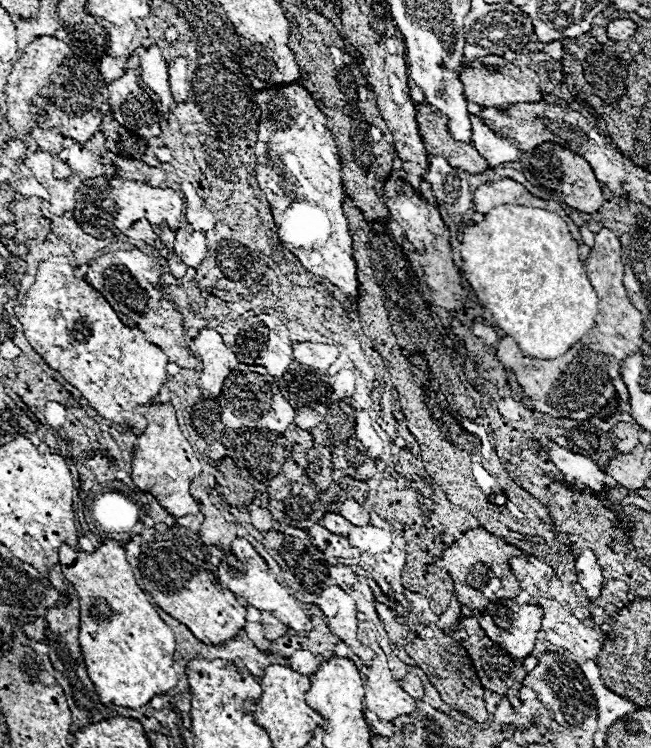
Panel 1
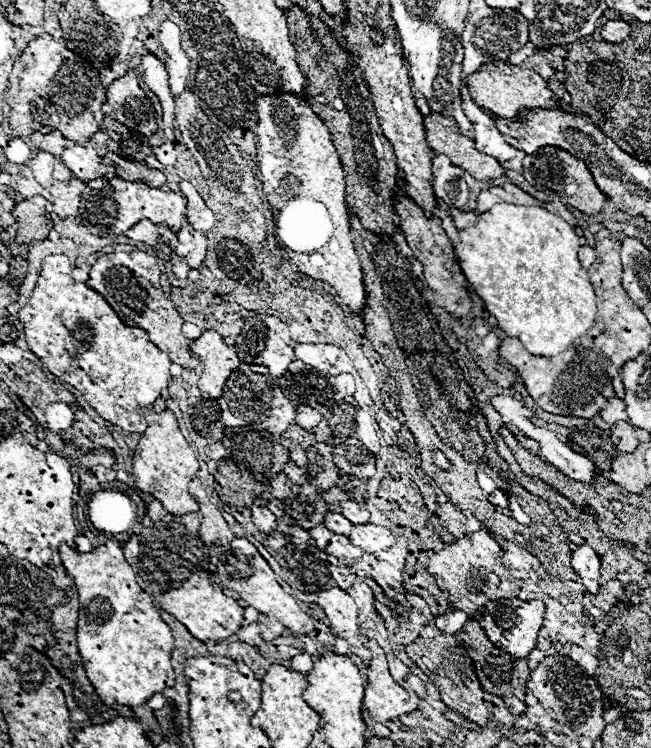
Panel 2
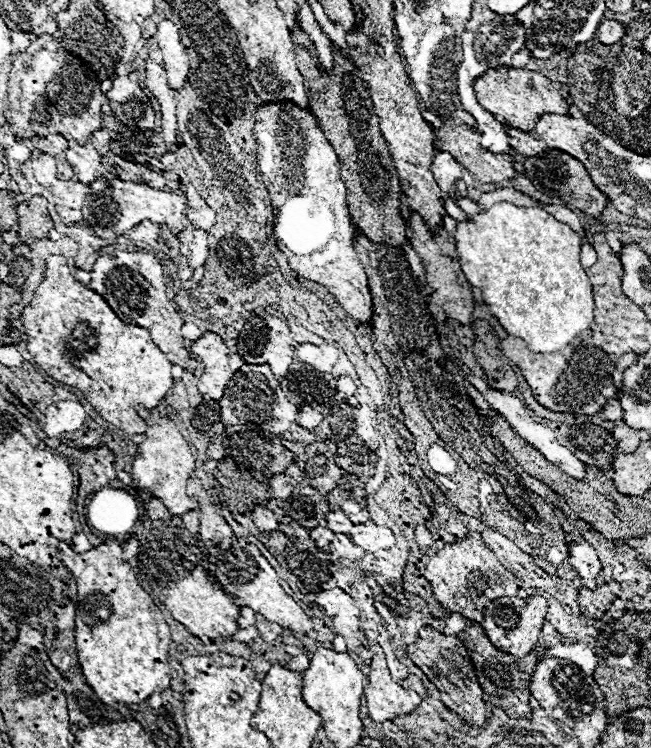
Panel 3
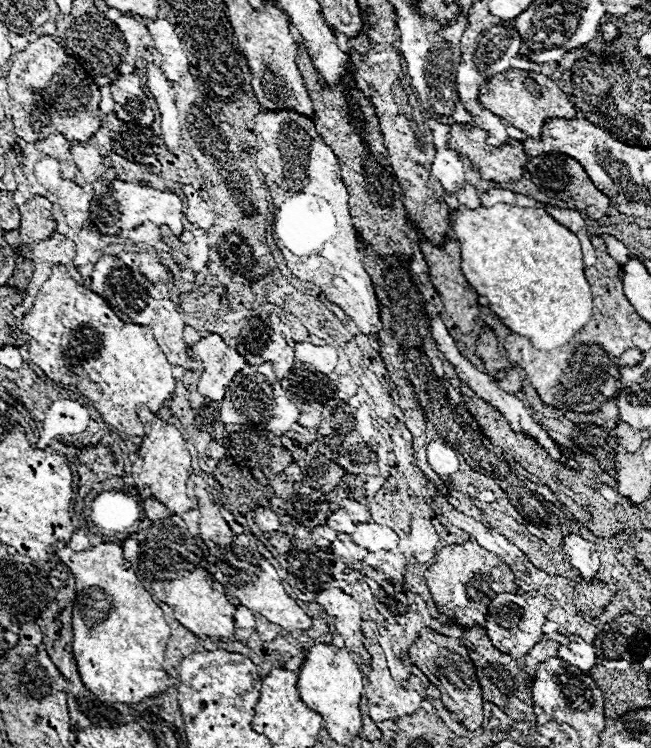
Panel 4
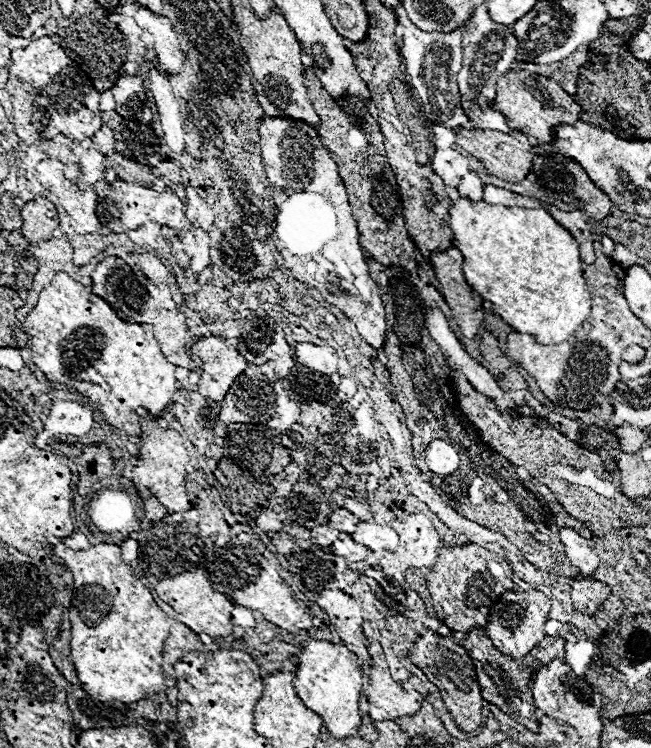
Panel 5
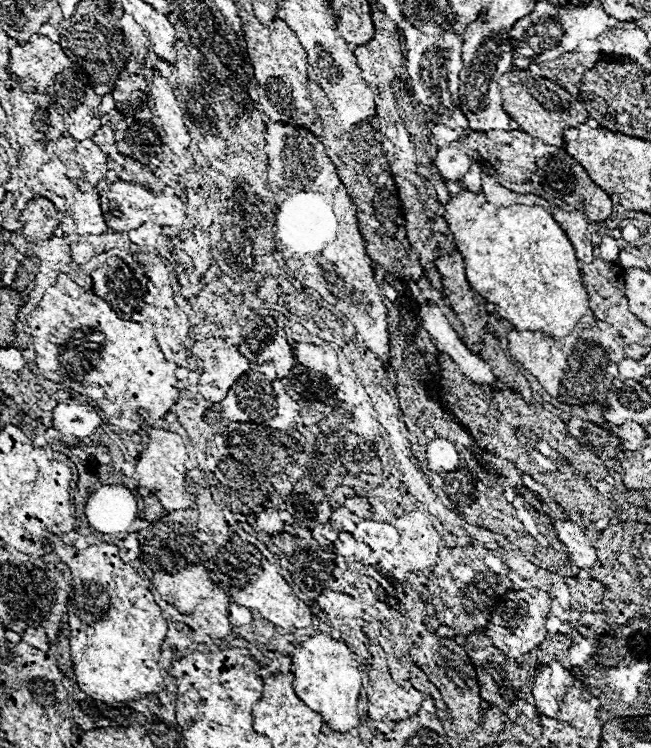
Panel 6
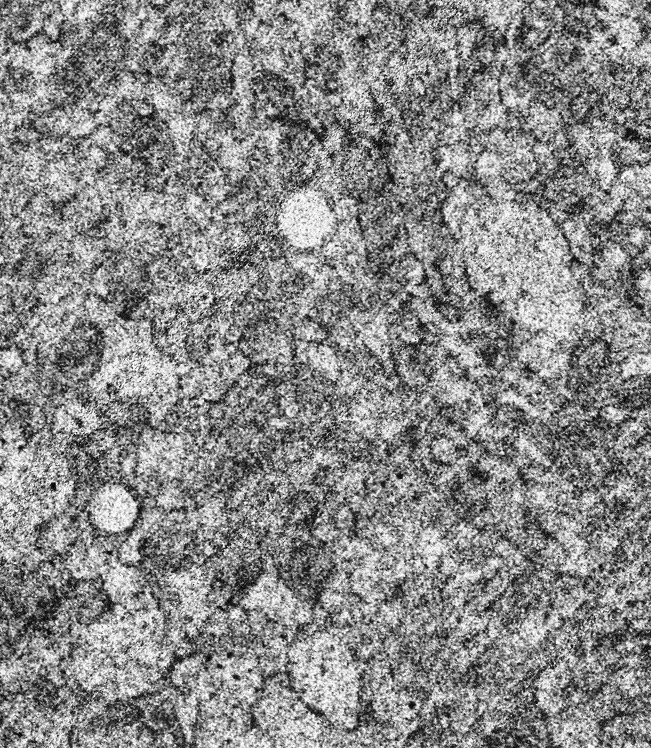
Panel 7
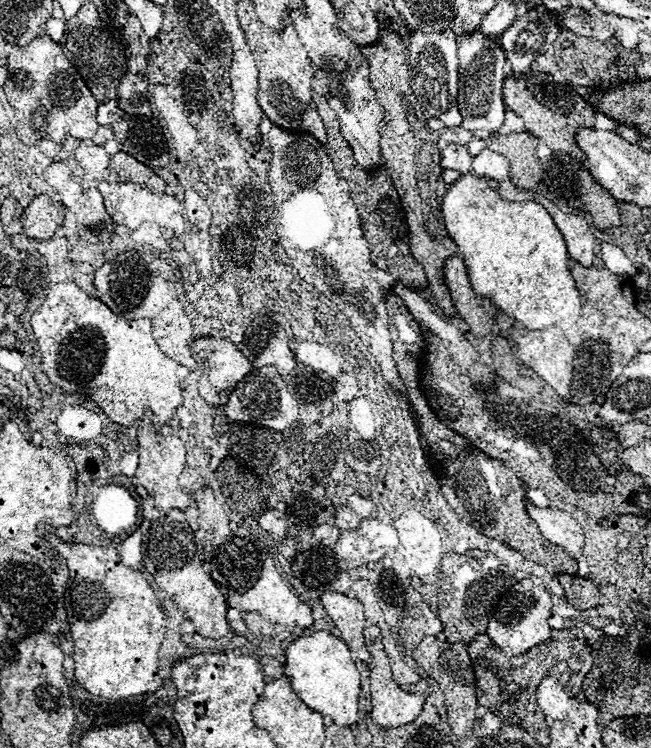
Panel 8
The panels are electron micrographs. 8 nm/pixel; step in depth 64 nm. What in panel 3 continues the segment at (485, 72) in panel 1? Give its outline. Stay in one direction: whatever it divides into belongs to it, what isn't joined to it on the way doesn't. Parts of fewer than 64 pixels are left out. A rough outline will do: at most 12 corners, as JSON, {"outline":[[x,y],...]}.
{"outline":[[522,68],[488,70],[478,102],[532,132],[540,114],[568,114],[562,92]]}

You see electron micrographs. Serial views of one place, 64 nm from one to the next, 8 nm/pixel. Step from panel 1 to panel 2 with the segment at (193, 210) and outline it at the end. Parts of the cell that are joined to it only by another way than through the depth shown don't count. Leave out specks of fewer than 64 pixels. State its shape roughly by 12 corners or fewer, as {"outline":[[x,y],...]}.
{"outline":[[187,180],[180,189],[187,199],[186,217],[195,230],[216,222],[198,191]]}

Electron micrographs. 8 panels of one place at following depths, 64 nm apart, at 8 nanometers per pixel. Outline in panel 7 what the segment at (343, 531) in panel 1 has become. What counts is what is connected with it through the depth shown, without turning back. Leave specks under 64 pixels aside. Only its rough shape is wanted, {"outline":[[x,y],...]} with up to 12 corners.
{"outline":[[348,506],[332,516],[338,530],[354,530],[358,516]]}

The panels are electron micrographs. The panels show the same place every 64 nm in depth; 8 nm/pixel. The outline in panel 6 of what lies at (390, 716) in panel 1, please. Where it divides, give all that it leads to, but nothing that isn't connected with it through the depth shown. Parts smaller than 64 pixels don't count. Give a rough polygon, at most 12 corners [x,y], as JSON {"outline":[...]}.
{"outline":[[370,640],[368,716],[398,722],[420,704],[392,680],[386,654]]}

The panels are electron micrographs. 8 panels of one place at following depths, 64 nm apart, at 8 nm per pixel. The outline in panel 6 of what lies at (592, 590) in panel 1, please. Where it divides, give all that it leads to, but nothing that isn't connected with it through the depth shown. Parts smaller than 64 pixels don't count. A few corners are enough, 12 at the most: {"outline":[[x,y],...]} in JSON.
{"outline":[[554,520],[558,540],[576,566],[596,562],[578,522]]}

